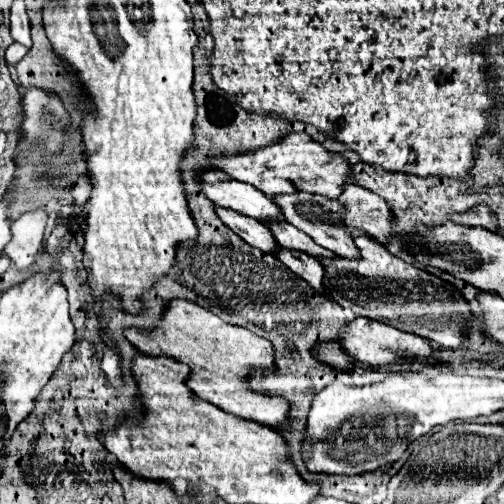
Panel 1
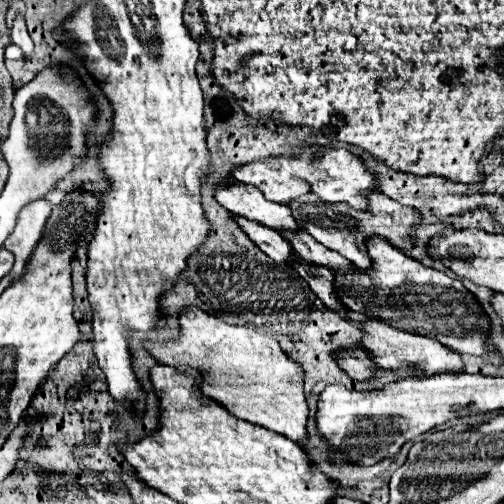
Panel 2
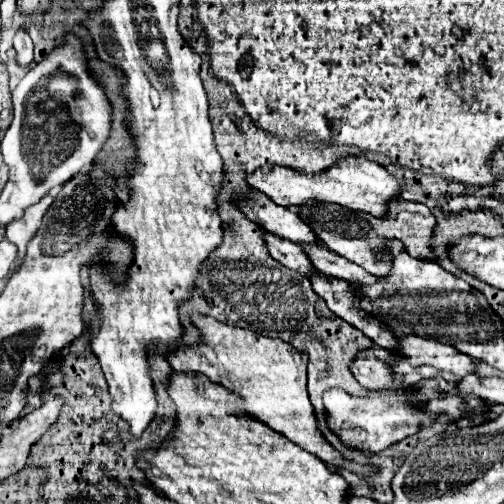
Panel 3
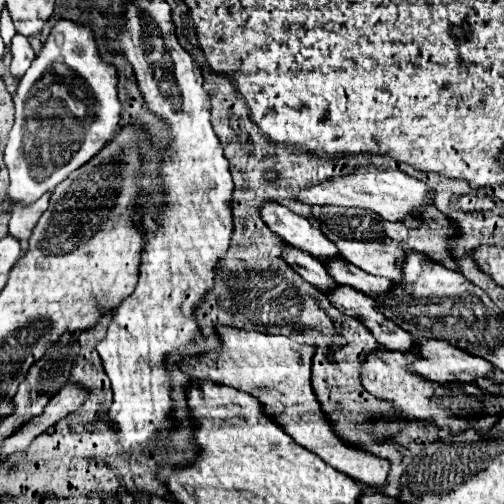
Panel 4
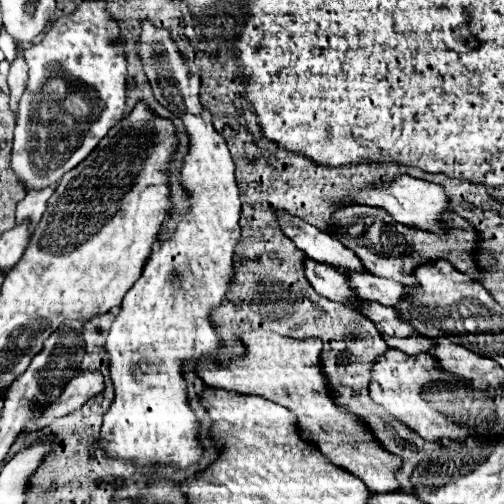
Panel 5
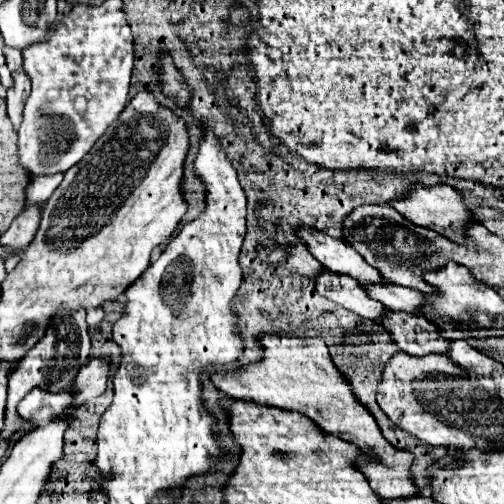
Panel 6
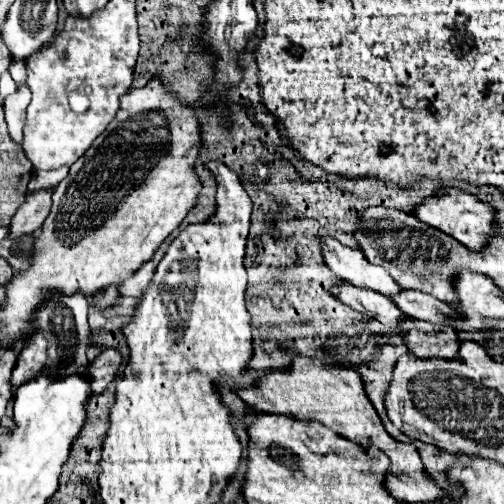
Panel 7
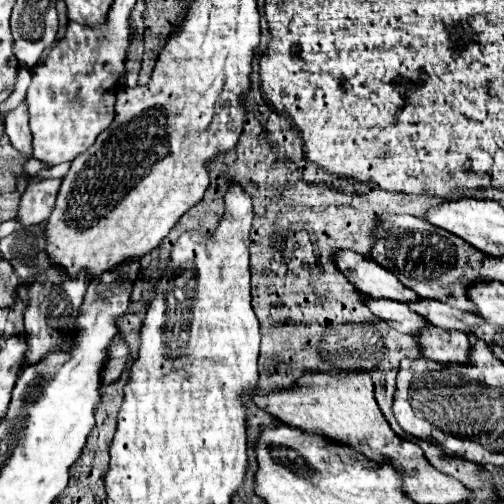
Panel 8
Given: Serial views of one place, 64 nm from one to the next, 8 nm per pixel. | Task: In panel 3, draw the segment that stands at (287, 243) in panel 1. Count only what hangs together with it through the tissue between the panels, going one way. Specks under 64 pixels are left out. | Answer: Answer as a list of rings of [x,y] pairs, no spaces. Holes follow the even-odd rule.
[[[320,244],[308,246],[308,248],[304,248],[304,252],[308,252],[312,264],[316,264],[316,268],[320,268],[320,272],[324,272],[330,278],[340,278],[340,280],[346,280],[346,282],[358,284],[358,286],[372,286],[372,284],[380,282],[378,276],[364,272],[364,268],[344,260],[342,256],[338,256],[336,252],[328,250],[328,248],[320,248]]]

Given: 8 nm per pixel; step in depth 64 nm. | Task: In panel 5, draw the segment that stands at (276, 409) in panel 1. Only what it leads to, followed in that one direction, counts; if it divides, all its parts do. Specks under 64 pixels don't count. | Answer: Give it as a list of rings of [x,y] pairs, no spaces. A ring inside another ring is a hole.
[[[254,330],[242,334],[242,342],[248,348],[244,356],[238,356],[224,366],[200,364],[198,374],[208,386],[224,388],[240,394],[262,396],[266,400],[272,400],[292,410],[298,418],[302,436],[306,440],[312,440],[324,452],[324,456],[328,456],[328,460],[360,476],[364,484],[368,484],[372,494],[400,492],[400,482],[396,478],[396,472],[402,466],[402,458],[390,454],[376,440],[376,436],[364,424],[364,420],[360,420],[360,416],[336,404],[336,398],[322,370],[322,360],[320,360],[322,340],[318,338],[296,340],[266,330]]]

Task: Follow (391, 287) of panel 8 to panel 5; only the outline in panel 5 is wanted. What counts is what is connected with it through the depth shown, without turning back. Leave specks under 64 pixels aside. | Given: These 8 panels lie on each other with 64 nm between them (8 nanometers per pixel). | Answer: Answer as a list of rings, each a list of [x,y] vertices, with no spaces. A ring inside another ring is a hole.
[[[278,212],[278,218],[280,218],[280,226],[282,226],[284,234],[288,238],[292,238],[294,244],[302,252],[306,252],[308,258],[328,264],[342,272],[350,272],[350,274],[368,272],[364,268],[364,264],[360,262],[360,258],[352,250],[348,250],[340,240],[336,240],[336,236],[328,236],[326,232],[318,230],[316,226],[312,226],[300,218],[282,214],[282,212]]]

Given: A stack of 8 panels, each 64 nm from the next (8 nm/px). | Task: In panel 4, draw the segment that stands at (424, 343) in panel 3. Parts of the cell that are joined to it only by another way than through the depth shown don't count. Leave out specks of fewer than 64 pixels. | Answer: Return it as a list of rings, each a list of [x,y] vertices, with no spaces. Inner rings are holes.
[[[416,340],[416,344],[420,344],[416,348],[420,359],[412,364],[410,371],[431,381],[471,383],[494,369],[488,360],[444,340]]]

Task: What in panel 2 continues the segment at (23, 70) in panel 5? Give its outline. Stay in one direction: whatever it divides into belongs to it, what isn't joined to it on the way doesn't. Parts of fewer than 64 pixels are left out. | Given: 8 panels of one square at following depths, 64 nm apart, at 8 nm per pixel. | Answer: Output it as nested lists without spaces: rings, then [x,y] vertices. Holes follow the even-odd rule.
[[[16,16],[16,18],[14,18],[14,26],[12,26],[12,42],[14,42],[16,46],[22,48],[22,52],[24,52],[26,58],[28,58],[28,56],[32,54],[32,50],[34,50],[32,38],[30,38],[30,34],[28,34],[28,30],[26,30],[26,24],[24,24],[24,18],[22,18],[22,16]]]

